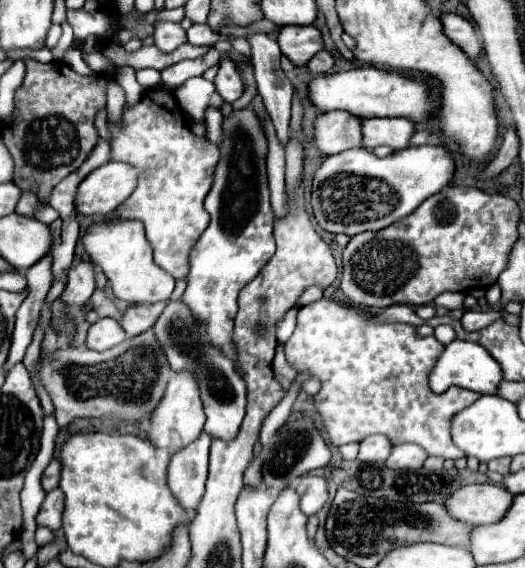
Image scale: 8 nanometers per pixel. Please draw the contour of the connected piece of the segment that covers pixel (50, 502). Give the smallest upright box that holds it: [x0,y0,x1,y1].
[36,487,64,531]

